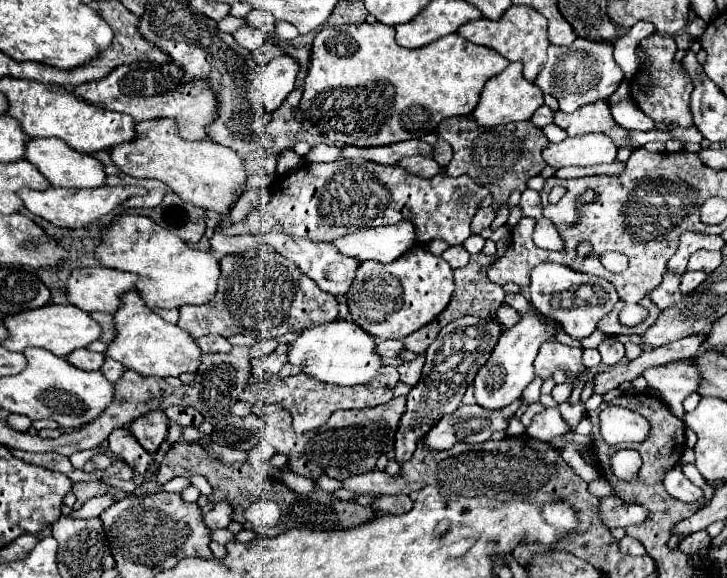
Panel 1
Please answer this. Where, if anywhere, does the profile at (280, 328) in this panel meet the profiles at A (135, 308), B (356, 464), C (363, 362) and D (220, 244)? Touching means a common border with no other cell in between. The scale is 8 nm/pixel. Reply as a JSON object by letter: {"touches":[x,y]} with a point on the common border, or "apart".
{"A":{"touches":[185,331]},"B":"apart","C":{"touches":[320,323]},"D":{"touches":[240,252]}}

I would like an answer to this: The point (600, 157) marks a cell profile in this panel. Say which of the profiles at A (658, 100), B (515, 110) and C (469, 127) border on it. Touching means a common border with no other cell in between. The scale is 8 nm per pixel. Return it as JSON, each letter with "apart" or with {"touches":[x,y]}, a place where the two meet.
{"A":"apart","B":"apart","C":{"touches":[542,156]}}

